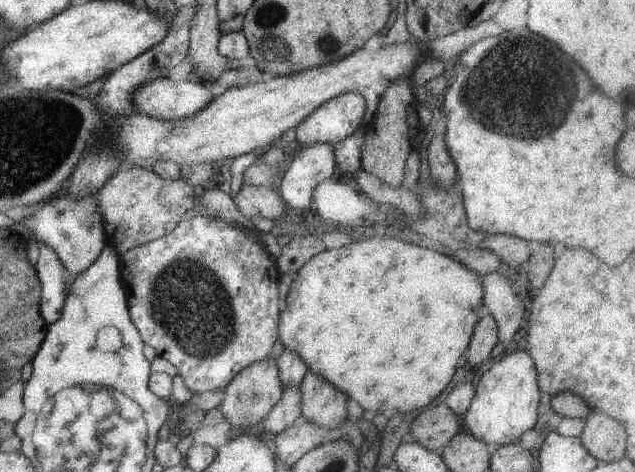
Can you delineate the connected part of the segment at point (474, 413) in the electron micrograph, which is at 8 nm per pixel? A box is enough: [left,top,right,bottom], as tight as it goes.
[461,351,539,446]

